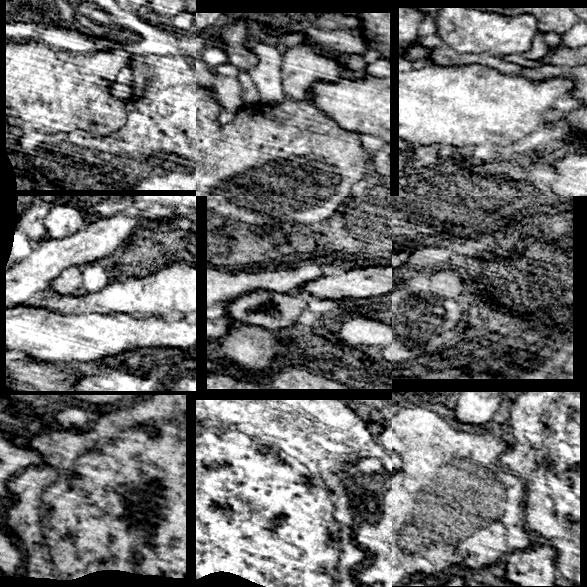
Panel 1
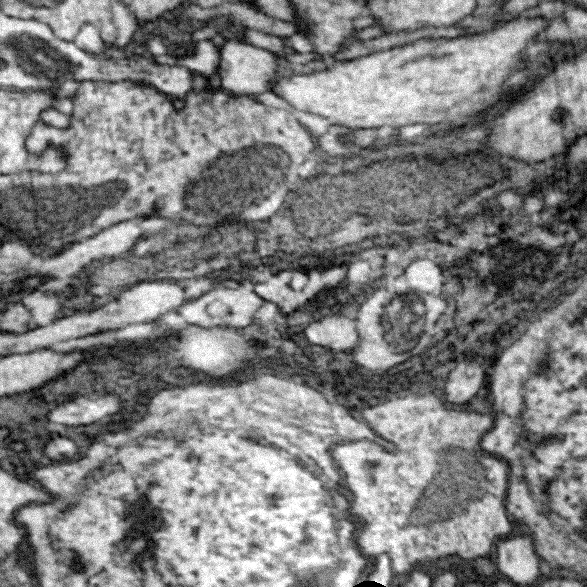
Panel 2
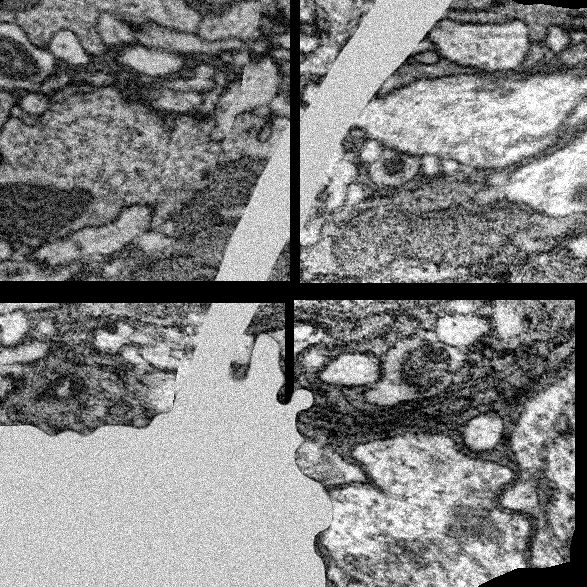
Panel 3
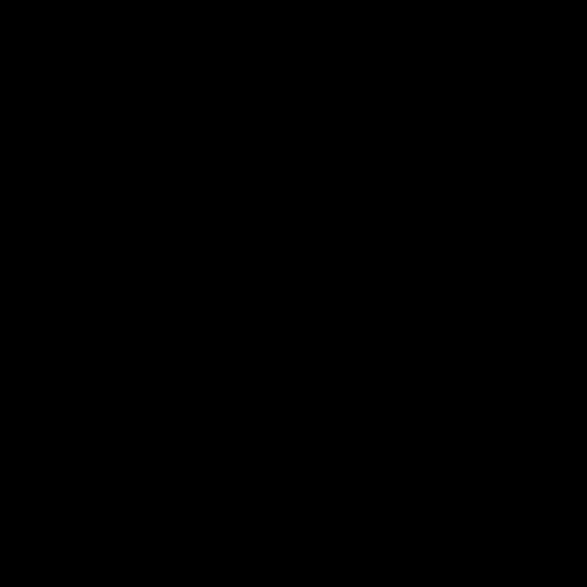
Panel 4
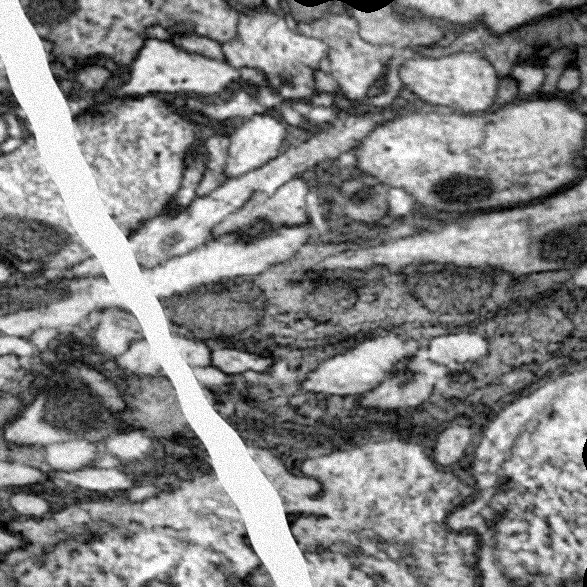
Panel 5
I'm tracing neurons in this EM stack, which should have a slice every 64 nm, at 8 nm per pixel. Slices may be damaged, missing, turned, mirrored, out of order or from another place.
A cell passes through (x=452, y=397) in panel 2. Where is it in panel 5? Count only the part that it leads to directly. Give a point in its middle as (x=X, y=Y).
(x=450, y=446)

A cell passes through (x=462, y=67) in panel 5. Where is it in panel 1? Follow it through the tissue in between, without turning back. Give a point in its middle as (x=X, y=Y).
(x=468, y=31)

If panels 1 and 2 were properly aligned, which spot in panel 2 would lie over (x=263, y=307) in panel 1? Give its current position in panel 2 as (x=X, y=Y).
(x=226, y=310)

